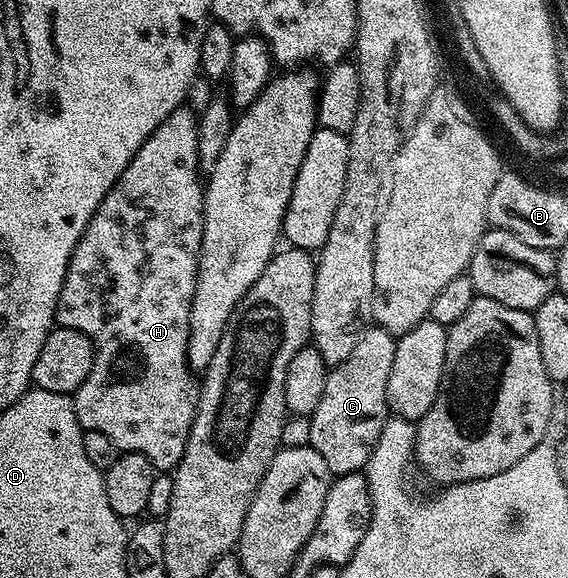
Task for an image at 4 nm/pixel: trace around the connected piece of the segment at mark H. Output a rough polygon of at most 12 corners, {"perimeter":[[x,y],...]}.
{"perimeter":[[198,117],[138,147],[66,267],[55,324],[96,354],[81,429],[172,471],[188,324]]}

